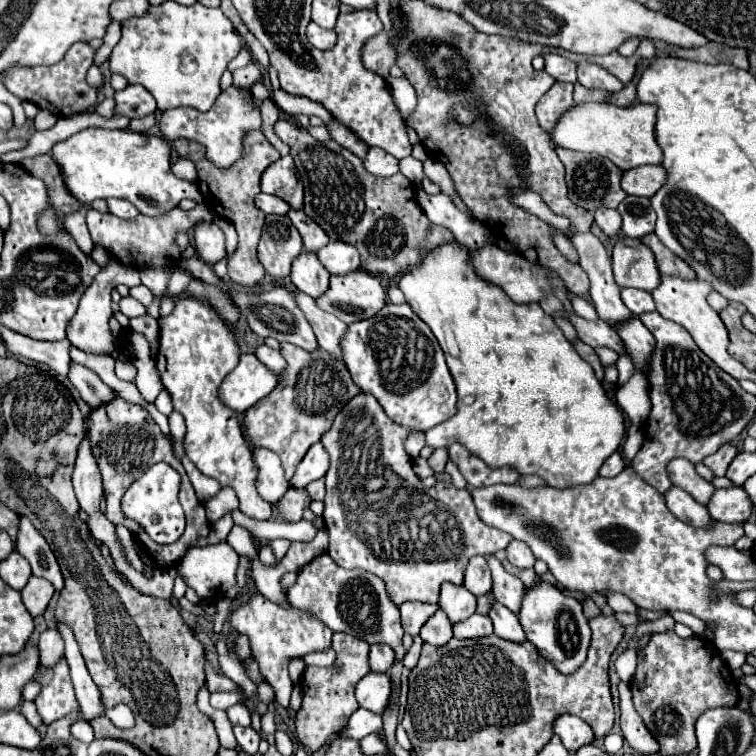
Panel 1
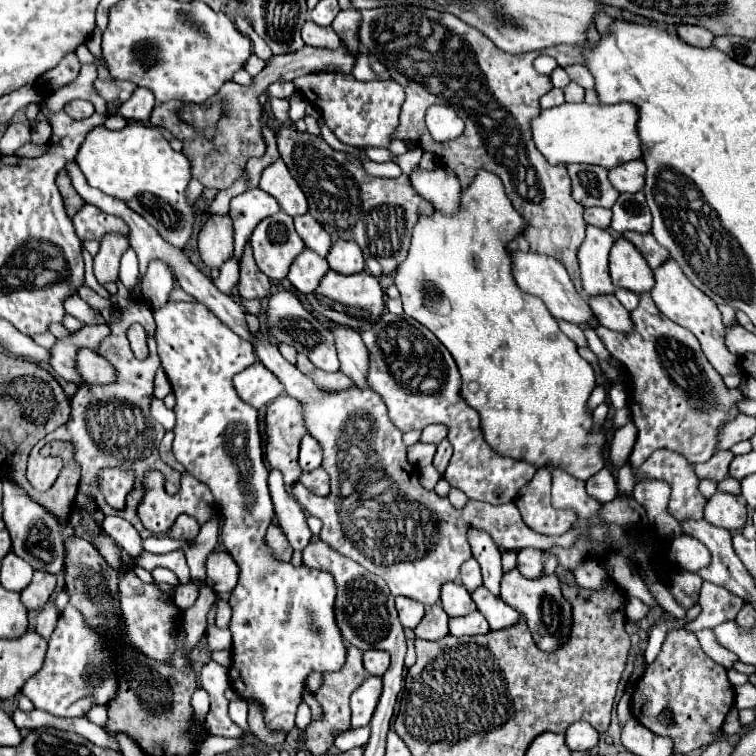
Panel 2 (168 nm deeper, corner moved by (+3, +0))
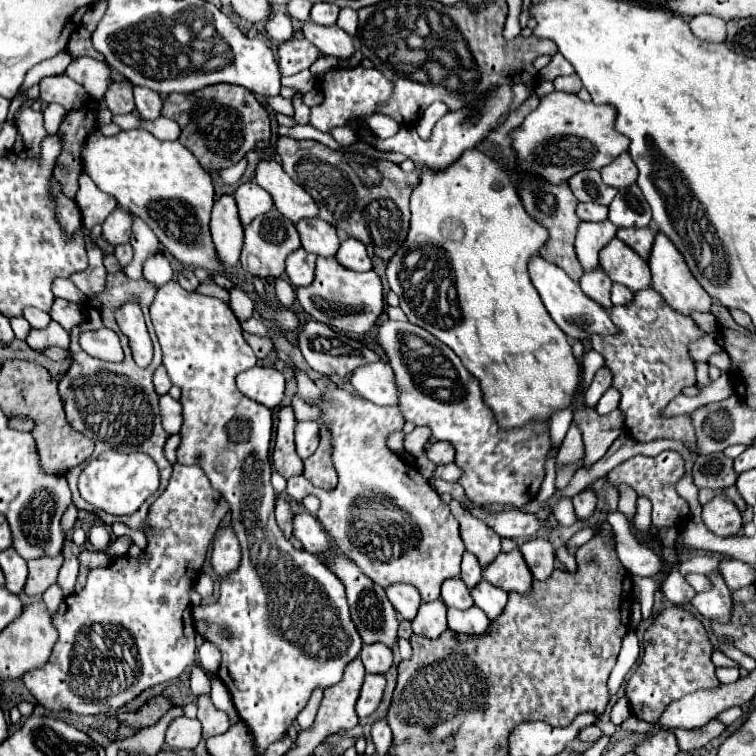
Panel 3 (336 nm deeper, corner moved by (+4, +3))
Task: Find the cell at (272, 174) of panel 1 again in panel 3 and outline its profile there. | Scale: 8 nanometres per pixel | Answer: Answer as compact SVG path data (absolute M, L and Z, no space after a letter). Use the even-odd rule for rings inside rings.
M261 160L255 172L255 182L271 194L275 208L283 216L289 216L289 220L297 222L301 218L317 216L317 204L313 198L285 174L279 162Z

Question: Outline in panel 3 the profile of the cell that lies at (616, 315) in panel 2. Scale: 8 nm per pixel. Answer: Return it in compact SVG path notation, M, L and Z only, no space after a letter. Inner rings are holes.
M603 270L585 272L581 276L579 284L581 284L581 290L585 292L585 296L595 300L599 306L603 306L605 310L613 308L613 302L611 302L611 286L613 286L613 282L609 280L609 276Z

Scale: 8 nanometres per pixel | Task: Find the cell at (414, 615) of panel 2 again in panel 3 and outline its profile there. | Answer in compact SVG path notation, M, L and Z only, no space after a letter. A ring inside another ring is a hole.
M393 584L387 590L387 596L391 600L391 604L395 606L395 610L405 618L405 620L413 620L417 616L417 610L421 606L421 596L419 592L409 586L409 584Z

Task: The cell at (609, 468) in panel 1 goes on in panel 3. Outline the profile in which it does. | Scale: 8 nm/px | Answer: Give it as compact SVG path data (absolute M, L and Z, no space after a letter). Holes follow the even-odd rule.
M585 488L577 496L573 496L573 506L579 520L587 520L593 514L595 504L597 504L597 492L591 488Z

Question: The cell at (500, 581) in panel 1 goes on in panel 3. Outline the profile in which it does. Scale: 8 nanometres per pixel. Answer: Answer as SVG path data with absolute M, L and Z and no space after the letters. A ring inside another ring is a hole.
M451 500L449 506L461 524L461 538L467 552L477 556L481 568L487 568L501 552L501 536L497 536L497 532L493 532L493 528L489 528L481 518L471 516L467 510L463 510L457 500Z

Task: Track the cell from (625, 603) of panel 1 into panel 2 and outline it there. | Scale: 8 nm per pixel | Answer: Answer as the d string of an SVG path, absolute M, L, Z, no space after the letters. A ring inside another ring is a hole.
M584 559L574 571L574 579L580 587L586 589L598 589L600 585L604 585L604 581L608 581L608 573L604 569L602 563L598 563L596 559Z

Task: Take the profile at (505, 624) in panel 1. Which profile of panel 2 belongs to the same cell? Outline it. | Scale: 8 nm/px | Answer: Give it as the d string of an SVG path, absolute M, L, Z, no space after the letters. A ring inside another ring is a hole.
M478 587L472 593L472 599L478 607L478 611L486 617L486 621L490 623L490 629L504 629L510 627L518 621L518 611L514 611L510 605L502 603L500 597L490 595L490 591L486 591L486 587Z

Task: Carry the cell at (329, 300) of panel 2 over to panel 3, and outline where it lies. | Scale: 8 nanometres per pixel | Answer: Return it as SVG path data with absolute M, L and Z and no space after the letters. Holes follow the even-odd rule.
M319 258L315 268L315 280L311 286L299 288L297 298L313 320L323 322L335 330L365 334L375 326L379 314L383 312L383 286L379 276L369 272L353 272L343 268L335 258Z

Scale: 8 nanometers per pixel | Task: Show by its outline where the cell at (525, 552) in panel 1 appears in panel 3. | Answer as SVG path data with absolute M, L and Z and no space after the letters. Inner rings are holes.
M533 538L525 542L519 550L535 580L547 580L551 576L553 562L555 562L555 548L551 546L549 540Z

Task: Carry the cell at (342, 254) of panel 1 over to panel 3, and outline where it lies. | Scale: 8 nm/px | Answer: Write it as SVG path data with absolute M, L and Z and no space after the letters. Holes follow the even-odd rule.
M345 238L337 250L337 262L349 270L367 272L371 270L371 258L367 256L365 246L355 238Z

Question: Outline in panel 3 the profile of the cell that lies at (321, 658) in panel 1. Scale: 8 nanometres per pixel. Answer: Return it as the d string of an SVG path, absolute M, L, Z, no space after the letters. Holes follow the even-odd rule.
M315 688L313 694L311 694L311 700L309 704L301 710L301 714L297 716L296 722L301 726L301 730L309 730L315 722L315 714L317 714L317 708L319 708L319 702L323 698L323 690L321 688Z

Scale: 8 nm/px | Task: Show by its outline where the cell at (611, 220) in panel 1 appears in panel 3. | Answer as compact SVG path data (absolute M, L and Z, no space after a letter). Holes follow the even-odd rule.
M581 202L577 206L577 216L581 220L601 222L601 220L607 220L607 206L601 206L601 204L595 204L595 202Z

